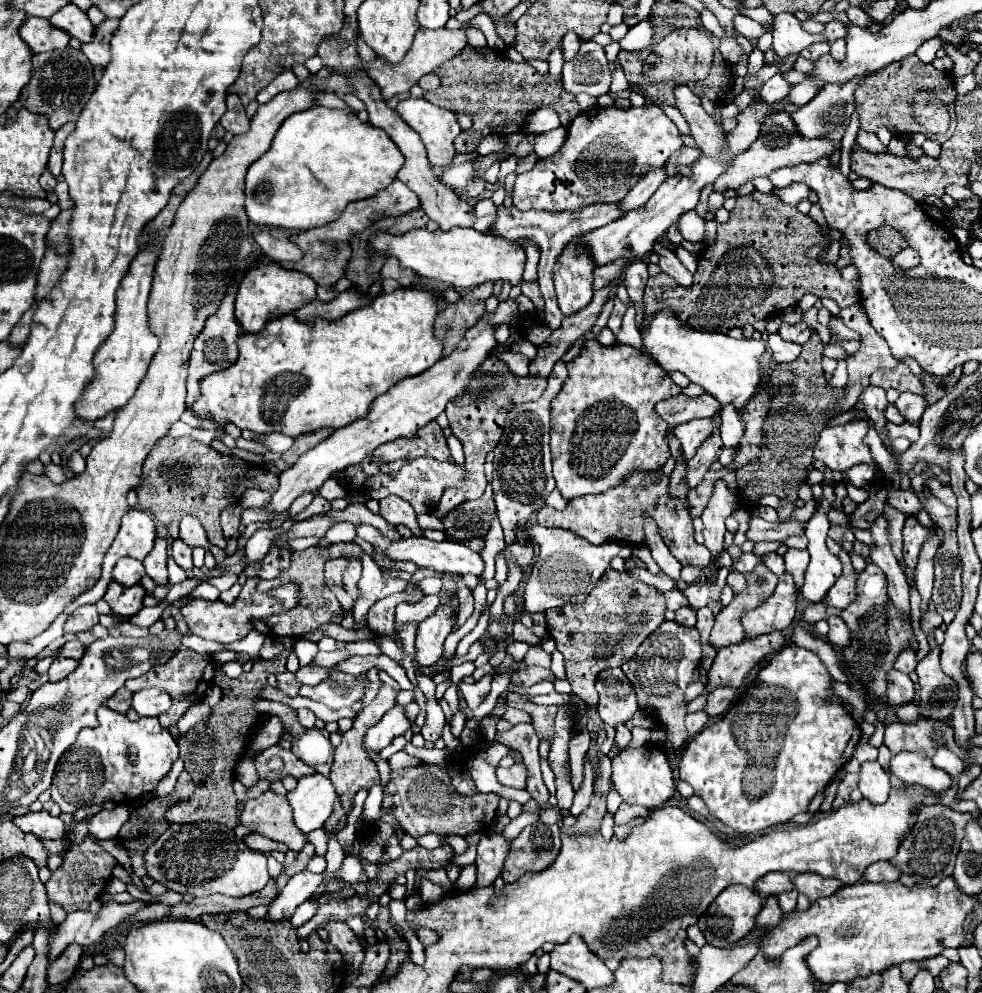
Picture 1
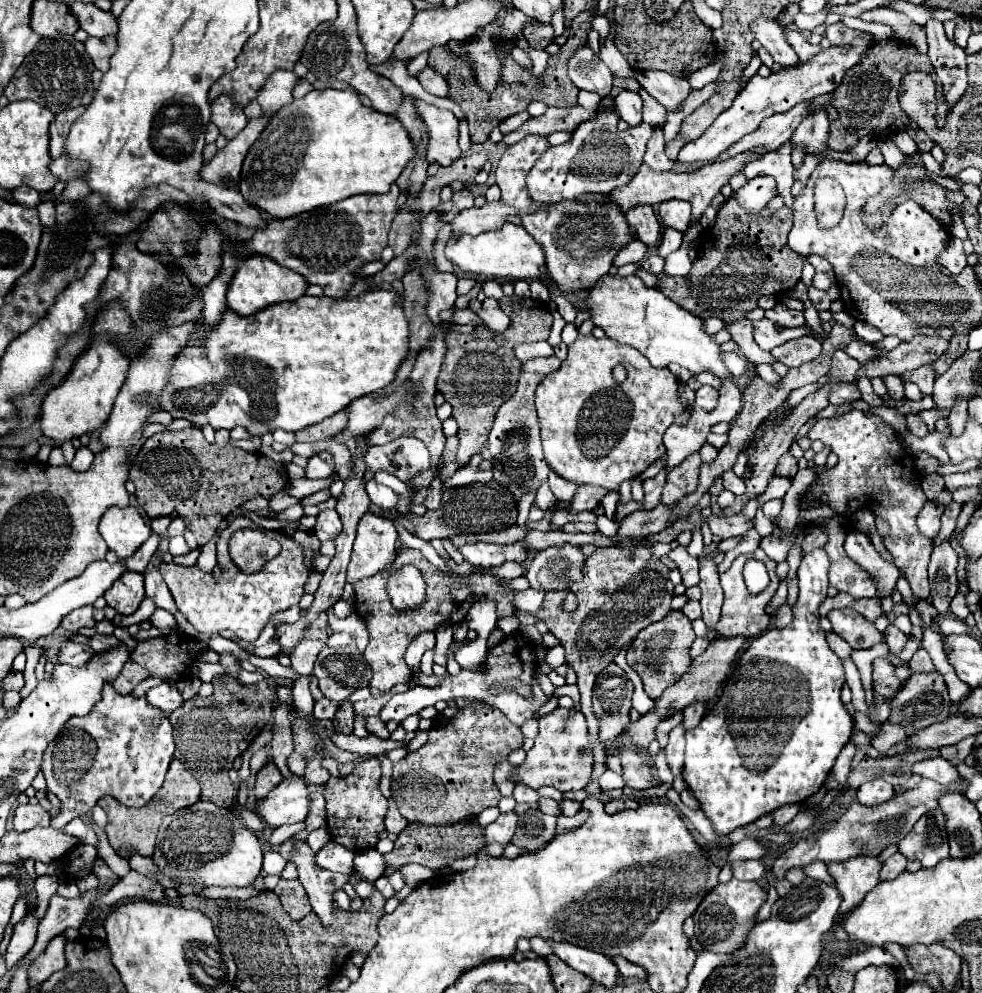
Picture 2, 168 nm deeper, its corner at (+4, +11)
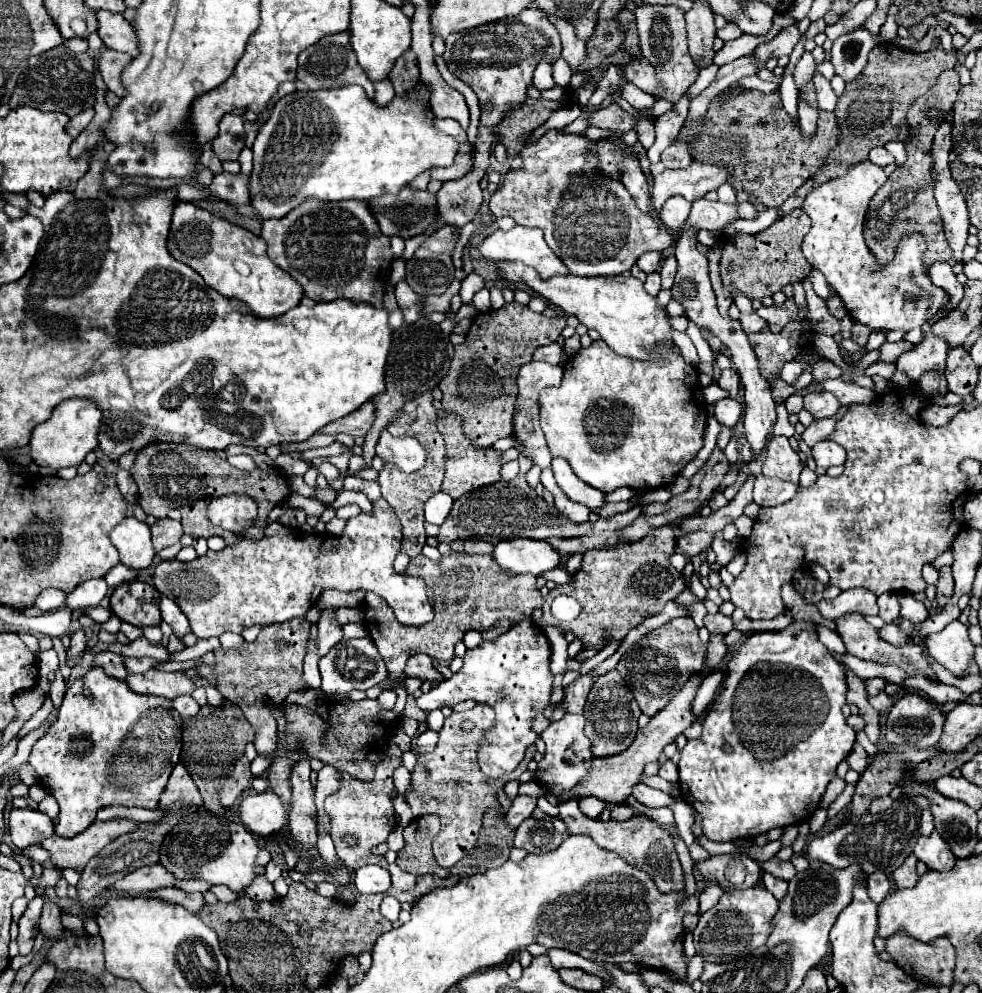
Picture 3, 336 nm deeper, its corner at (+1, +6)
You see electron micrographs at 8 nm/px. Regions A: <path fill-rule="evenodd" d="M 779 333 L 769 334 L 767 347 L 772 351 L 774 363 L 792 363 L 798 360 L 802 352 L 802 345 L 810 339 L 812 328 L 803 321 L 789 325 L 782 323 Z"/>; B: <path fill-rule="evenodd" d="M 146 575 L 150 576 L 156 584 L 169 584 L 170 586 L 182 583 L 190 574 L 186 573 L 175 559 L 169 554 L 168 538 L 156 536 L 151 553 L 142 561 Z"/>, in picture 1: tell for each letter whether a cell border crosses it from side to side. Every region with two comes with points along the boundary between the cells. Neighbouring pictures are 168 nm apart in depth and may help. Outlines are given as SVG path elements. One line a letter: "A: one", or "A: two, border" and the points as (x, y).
A: two, border (778, 335), (787, 341), (801, 345)
B: two, border (169, 554), (166, 557), (166, 577), (168, 583)

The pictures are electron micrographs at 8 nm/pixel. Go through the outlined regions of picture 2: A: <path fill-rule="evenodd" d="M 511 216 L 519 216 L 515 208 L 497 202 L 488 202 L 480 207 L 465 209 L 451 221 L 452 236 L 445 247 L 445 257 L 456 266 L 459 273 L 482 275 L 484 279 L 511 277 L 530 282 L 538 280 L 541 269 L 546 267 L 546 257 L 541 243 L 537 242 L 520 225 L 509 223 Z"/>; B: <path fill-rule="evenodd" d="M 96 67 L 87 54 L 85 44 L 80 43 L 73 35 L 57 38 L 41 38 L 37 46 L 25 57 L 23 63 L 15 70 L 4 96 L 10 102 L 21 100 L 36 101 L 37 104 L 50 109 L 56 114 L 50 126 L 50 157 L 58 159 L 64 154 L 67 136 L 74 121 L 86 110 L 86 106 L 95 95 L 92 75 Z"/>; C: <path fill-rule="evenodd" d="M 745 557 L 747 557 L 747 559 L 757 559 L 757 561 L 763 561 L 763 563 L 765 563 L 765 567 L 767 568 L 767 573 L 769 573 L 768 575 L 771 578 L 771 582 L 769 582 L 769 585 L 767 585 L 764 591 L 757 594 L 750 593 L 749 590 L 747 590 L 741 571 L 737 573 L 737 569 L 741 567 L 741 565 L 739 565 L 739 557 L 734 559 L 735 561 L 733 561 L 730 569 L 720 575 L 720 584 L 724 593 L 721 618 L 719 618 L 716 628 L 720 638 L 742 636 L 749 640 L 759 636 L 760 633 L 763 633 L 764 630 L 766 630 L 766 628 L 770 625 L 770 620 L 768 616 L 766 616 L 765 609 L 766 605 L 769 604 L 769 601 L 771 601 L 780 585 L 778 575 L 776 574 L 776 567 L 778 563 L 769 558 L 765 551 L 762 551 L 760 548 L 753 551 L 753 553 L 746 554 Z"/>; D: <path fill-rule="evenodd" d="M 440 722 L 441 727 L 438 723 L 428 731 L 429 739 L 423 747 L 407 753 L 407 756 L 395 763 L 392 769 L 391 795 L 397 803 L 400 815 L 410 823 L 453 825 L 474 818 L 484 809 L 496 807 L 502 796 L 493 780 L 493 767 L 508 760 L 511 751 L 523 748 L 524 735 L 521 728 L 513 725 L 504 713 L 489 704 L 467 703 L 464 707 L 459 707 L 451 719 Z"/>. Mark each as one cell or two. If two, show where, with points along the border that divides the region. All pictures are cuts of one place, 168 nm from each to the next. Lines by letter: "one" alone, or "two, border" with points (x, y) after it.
A: two, border (507, 222), (499, 228), (484, 230), (477, 234), (463, 233), (456, 237), (452, 236)
B: two, border (85, 106), (80, 105), (66, 108), (56, 114)
C: one
D: one

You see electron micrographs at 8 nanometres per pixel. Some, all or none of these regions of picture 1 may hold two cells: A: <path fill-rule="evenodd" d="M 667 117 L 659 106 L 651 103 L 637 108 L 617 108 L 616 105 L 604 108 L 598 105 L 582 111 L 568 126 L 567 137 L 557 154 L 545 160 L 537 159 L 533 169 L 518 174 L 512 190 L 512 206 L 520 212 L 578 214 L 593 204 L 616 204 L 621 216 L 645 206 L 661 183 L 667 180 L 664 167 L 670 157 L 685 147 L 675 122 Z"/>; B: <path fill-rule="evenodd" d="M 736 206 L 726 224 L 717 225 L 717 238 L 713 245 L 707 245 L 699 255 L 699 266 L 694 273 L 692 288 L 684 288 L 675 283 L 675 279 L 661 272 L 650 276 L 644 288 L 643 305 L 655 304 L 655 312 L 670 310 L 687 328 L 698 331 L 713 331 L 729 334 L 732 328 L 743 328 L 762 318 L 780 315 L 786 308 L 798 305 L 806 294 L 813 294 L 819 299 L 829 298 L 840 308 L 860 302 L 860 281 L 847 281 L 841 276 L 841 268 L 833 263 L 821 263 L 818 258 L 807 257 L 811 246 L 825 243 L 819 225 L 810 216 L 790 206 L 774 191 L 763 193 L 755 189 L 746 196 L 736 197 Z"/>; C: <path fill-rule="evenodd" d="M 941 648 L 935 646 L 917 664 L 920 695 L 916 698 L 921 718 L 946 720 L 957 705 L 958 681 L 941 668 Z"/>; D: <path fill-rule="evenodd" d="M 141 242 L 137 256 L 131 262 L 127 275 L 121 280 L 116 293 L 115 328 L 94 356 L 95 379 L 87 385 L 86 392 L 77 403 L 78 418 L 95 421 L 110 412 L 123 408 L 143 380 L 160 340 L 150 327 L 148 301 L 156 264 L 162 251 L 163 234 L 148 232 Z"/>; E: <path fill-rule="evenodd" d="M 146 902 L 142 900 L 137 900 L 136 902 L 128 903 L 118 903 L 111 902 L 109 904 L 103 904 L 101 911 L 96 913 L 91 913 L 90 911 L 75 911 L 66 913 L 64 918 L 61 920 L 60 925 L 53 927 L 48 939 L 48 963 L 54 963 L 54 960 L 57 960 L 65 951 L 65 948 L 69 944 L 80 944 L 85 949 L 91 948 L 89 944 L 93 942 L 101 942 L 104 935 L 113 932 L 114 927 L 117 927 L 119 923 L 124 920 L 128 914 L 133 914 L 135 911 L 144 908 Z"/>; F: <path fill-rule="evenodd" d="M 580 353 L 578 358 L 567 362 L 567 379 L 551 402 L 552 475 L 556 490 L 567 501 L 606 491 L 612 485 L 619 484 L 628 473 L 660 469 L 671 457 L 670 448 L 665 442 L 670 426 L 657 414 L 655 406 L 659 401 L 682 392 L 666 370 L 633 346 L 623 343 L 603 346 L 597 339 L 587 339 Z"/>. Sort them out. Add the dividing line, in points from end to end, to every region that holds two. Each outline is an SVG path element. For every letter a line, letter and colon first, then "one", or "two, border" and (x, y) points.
A: two, border (663, 168), (649, 170), (617, 205)
B: one
C: one
D: one
E: one
F: one

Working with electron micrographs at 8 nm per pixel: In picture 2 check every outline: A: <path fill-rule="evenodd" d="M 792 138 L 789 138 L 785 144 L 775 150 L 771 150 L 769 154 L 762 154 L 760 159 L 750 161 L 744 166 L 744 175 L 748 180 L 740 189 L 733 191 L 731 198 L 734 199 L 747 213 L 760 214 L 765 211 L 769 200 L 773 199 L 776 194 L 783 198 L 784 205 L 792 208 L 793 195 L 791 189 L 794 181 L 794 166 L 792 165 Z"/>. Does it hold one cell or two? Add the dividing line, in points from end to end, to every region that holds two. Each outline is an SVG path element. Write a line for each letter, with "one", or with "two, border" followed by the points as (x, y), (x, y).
A: two, border (748, 179), (757, 175), (769, 175), (775, 181), (775, 188), (778, 193)

